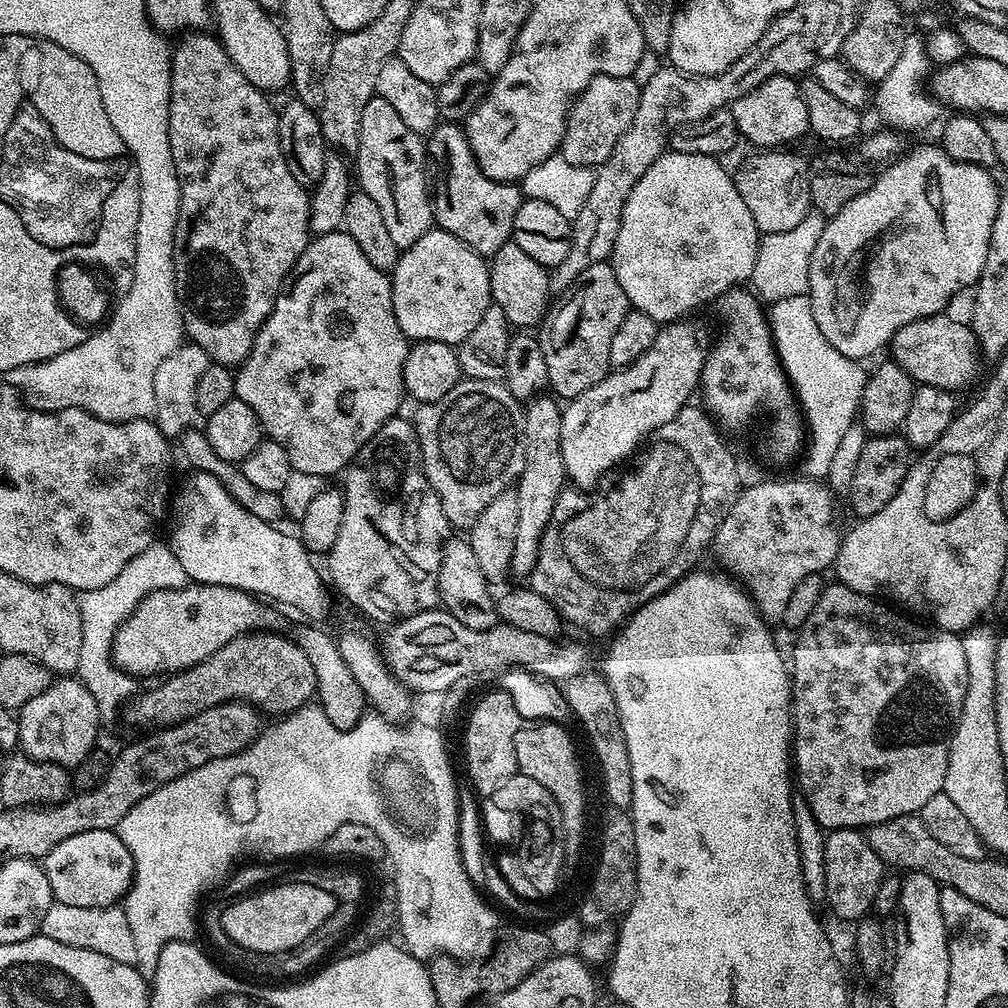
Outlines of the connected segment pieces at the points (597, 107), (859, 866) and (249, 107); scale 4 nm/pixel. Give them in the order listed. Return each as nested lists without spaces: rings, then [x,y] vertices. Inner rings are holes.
[[[596,76],[572,101],[572,107],[568,109],[568,125],[564,131],[562,155],[574,162],[574,166],[595,169],[596,165],[610,158],[610,150],[614,150],[614,145],[618,143],[618,138],[622,138],[626,126],[630,126],[634,110],[638,110],[641,85],[635,84],[634,81],[632,76]]]
[[[837,828],[824,837],[824,869],[826,890],[824,900],[840,920],[863,920],[873,911],[874,894],[884,881],[886,865],[870,850],[870,842],[863,831],[854,828]]]
[[[193,30],[181,35],[177,44],[172,48],[172,81],[170,82],[170,154],[174,158],[174,170],[178,174],[180,183],[180,209],[178,222],[174,226],[174,242],[172,243],[172,261],[176,275],[176,297],[180,303],[180,313],[184,319],[184,330],[191,343],[202,346],[206,350],[209,361],[213,364],[226,364],[239,366],[244,363],[254,346],[254,338],[258,330],[266,322],[266,318],[274,310],[274,302],[278,298],[280,288],[283,286],[292,267],[306,250],[310,242],[310,192],[303,188],[290,174],[290,166],[286,166],[286,158],[282,154],[282,146],[278,138],[278,122],[280,117],[277,109],[267,95],[246,82],[246,74],[230,62],[223,44],[215,35],[204,30]]]

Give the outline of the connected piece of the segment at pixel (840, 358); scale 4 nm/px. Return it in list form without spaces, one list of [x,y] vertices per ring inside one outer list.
[[[807,295],[782,298],[767,309],[767,314],[780,364],[792,384],[806,425],[806,451],[802,456],[804,468],[808,471],[805,473],[812,478],[827,477],[838,440],[849,423],[857,419],[860,393],[864,391],[866,379],[865,365],[846,358],[826,342],[826,334],[822,334],[818,322],[814,322],[812,301]]]

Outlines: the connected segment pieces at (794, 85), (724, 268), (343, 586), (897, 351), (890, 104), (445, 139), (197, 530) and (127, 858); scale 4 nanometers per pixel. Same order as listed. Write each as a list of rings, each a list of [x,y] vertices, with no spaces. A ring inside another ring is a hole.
[[[791,76],[766,78],[754,90],[742,94],[731,104],[730,111],[737,123],[739,135],[749,140],[760,150],[776,150],[781,146],[792,146],[795,140],[809,135],[806,118],[806,102],[802,102],[799,83]]]
[[[665,150],[654,162],[654,166],[650,166],[650,170],[646,170],[646,174],[642,174],[642,178],[638,178],[638,182],[634,182],[634,190],[630,190],[630,198],[626,198],[626,206],[622,206],[622,222],[618,226],[618,238],[614,242],[610,263],[618,278],[618,286],[622,286],[629,305],[642,314],[648,315],[660,326],[687,317],[691,313],[688,312],[691,308],[700,308],[707,300],[709,302],[719,300],[720,295],[728,288],[728,276],[738,276],[738,281],[743,284],[752,277],[754,266],[756,266],[760,233],[757,230],[757,223],[754,222],[750,210],[746,207],[746,202],[738,192],[733,173],[727,172],[720,163],[721,161],[715,156],[682,154]]]
[[[397,414],[393,416],[391,420],[387,420],[387,422],[384,423],[379,428],[379,430],[376,431],[376,433],[374,434],[374,438],[370,438],[370,442],[366,442],[366,446],[362,446],[362,450],[356,455],[356,459],[348,465],[346,471],[343,473],[342,479],[344,479],[344,484],[342,483],[342,491],[344,494],[344,509],[342,510],[342,527],[338,530],[338,542],[334,542],[332,551],[327,553],[326,556],[326,560],[328,560],[328,572],[330,575],[332,575],[333,580],[331,580],[331,583],[334,585],[334,588],[334,583],[336,583],[337,590],[340,591],[341,594],[344,595],[345,598],[348,599],[349,602],[352,603],[358,611],[369,612],[369,614],[372,616],[392,616],[391,618],[403,618],[406,616],[413,616],[414,614],[418,614],[419,612],[431,612],[437,607],[438,601],[440,599],[440,563],[442,562],[442,558],[444,556],[445,541],[448,540],[450,536],[450,525],[448,519],[446,518],[446,514],[442,510],[442,502],[438,498],[438,494],[434,494],[434,490],[430,486],[430,482],[424,476],[424,465],[420,463],[420,443],[418,442],[418,434],[416,433],[415,423],[413,423],[411,419],[403,420],[402,417],[403,415]]]
[[[948,315],[927,316],[910,322],[910,326],[902,326],[902,330],[894,334],[890,356],[898,366],[902,366],[902,370],[906,370],[906,374],[910,374],[917,385],[938,386],[955,393],[956,388],[964,388],[975,382],[980,372],[982,353],[971,327],[965,321],[963,324]]]
[[[905,35],[898,63],[891,68],[890,74],[886,74],[886,78],[879,80],[874,88],[874,108],[876,104],[877,114],[888,123],[885,125],[889,129],[901,134],[909,134],[908,132],[922,127],[923,124],[932,124],[936,119],[937,121],[941,119],[942,105],[925,84],[930,76],[930,59],[924,48],[924,42],[923,35]]]
[[[440,122],[426,136],[426,156],[434,173],[434,220],[454,238],[466,242],[476,253],[491,258],[503,244],[512,238],[514,214],[518,214],[518,206],[522,199],[522,188],[519,183],[498,182],[494,178],[486,178],[470,150],[470,142],[464,137],[464,129],[456,122]]]
[[[193,471],[191,475],[180,489],[175,489],[170,504],[172,533],[166,537],[178,558],[181,573],[197,584],[230,586],[277,605],[285,604],[309,616],[312,619],[309,621],[320,622],[332,608],[329,585],[320,581],[312,565],[313,557],[300,543],[299,535],[292,533],[291,536],[276,524],[254,518],[250,510],[242,510],[212,474]]]
[[[86,830],[86,834],[74,834],[74,838],[58,842],[50,854],[43,856],[42,863],[46,878],[50,878],[53,901],[67,906],[106,908],[119,905],[132,887],[134,858],[115,831]]]

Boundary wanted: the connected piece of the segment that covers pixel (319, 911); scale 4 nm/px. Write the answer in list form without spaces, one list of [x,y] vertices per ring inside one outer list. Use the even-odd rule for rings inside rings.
[[[297,882],[297,884],[276,884],[273,888],[261,887],[251,894],[241,895],[233,904],[224,908],[218,921],[237,949],[274,955],[296,948],[318,926],[334,913],[338,901],[322,886]]]

